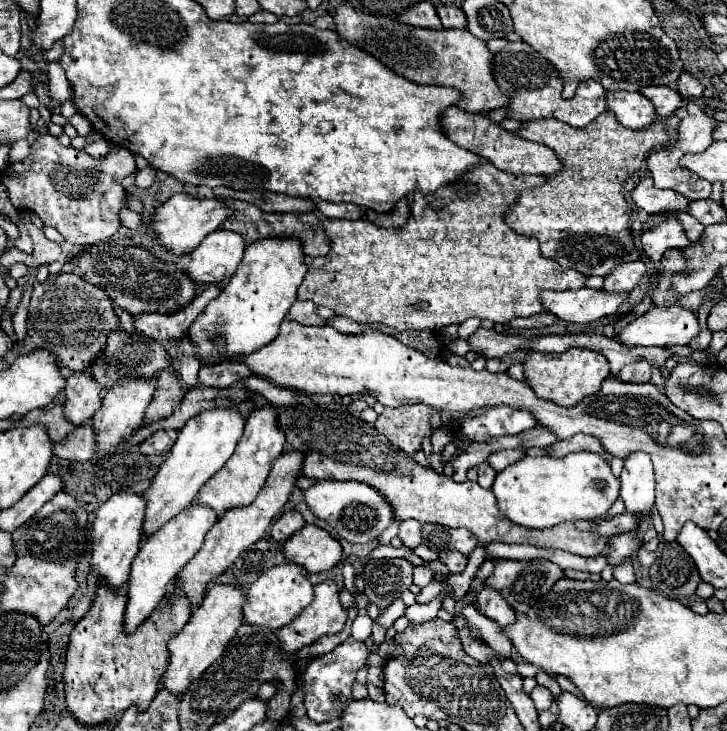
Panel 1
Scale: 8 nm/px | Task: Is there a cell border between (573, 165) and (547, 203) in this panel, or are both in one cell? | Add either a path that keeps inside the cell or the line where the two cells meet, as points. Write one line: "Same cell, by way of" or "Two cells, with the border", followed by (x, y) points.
Same cell, by way of (562, 187)

